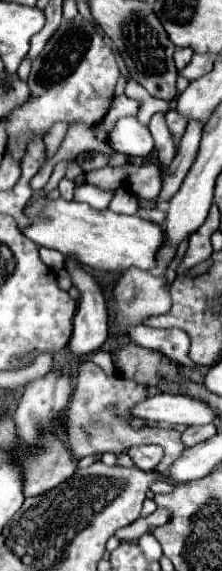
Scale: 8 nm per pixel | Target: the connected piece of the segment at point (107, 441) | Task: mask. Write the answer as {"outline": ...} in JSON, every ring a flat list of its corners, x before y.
{"outline":[[82,362,78,364,78,374,76,374,76,386,72,392,72,402,68,410,62,414,62,424,68,426,68,442,76,458,84,458,90,454,104,454,104,452,114,452,120,454,122,450,128,450,134,444,158,444,164,448,164,458,155,467,157,473,169,476,169,469,180,454,186,450,186,446,180,440,180,432,176,430,164,430,164,428,140,428,134,430,128,424,122,424,122,412,130,410,130,398,146,398,148,392,144,386,118,378,118,376,106,376,100,366,94,362]]}

